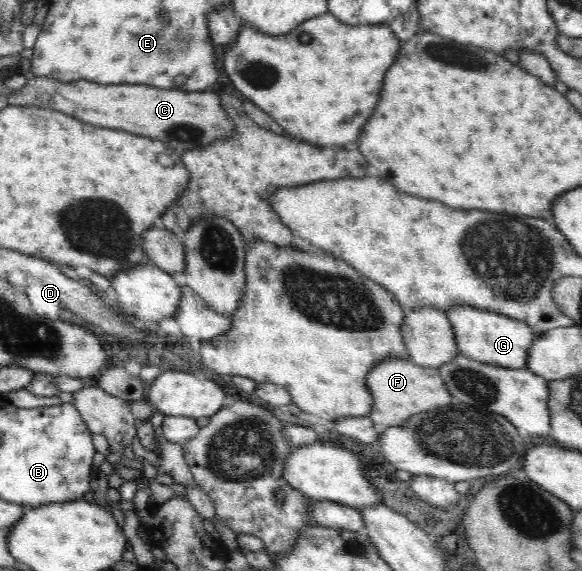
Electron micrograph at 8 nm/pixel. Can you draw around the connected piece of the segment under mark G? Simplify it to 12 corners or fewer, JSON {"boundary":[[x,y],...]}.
{"boundary":[[472,306],[446,314],[464,356],[527,368],[537,334]]}

